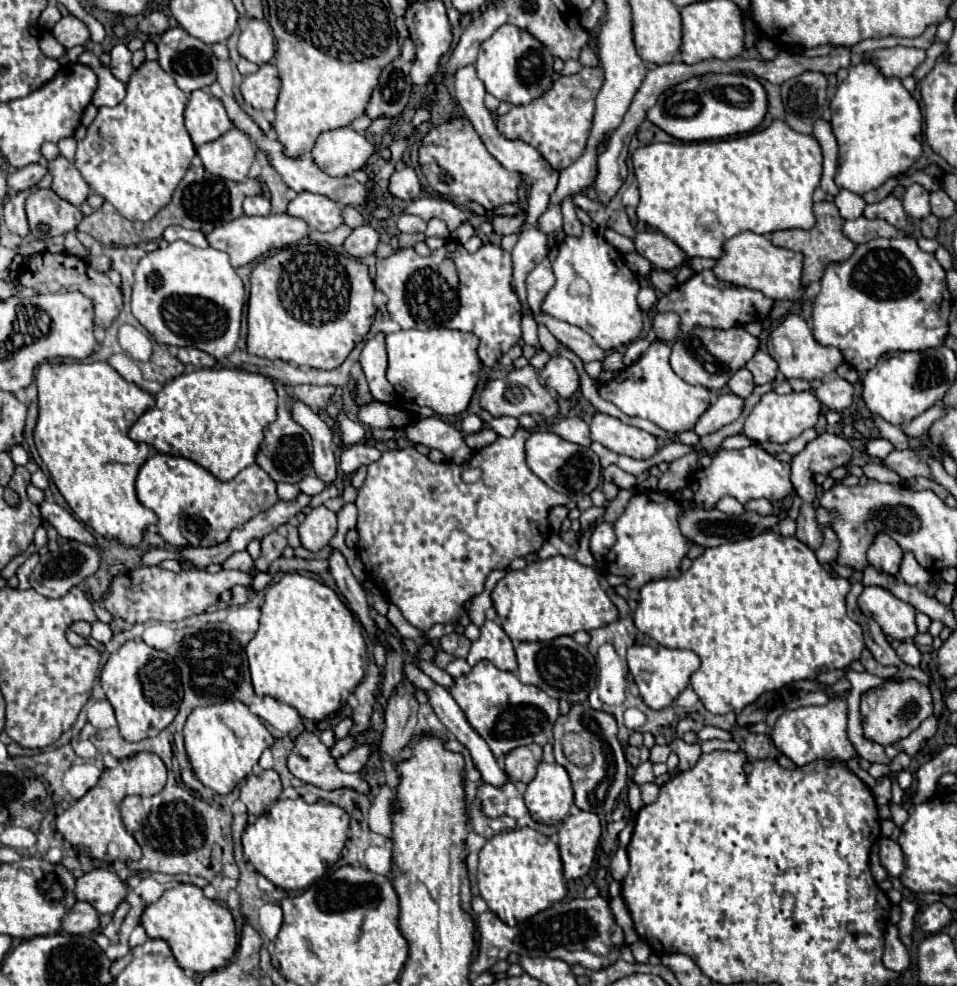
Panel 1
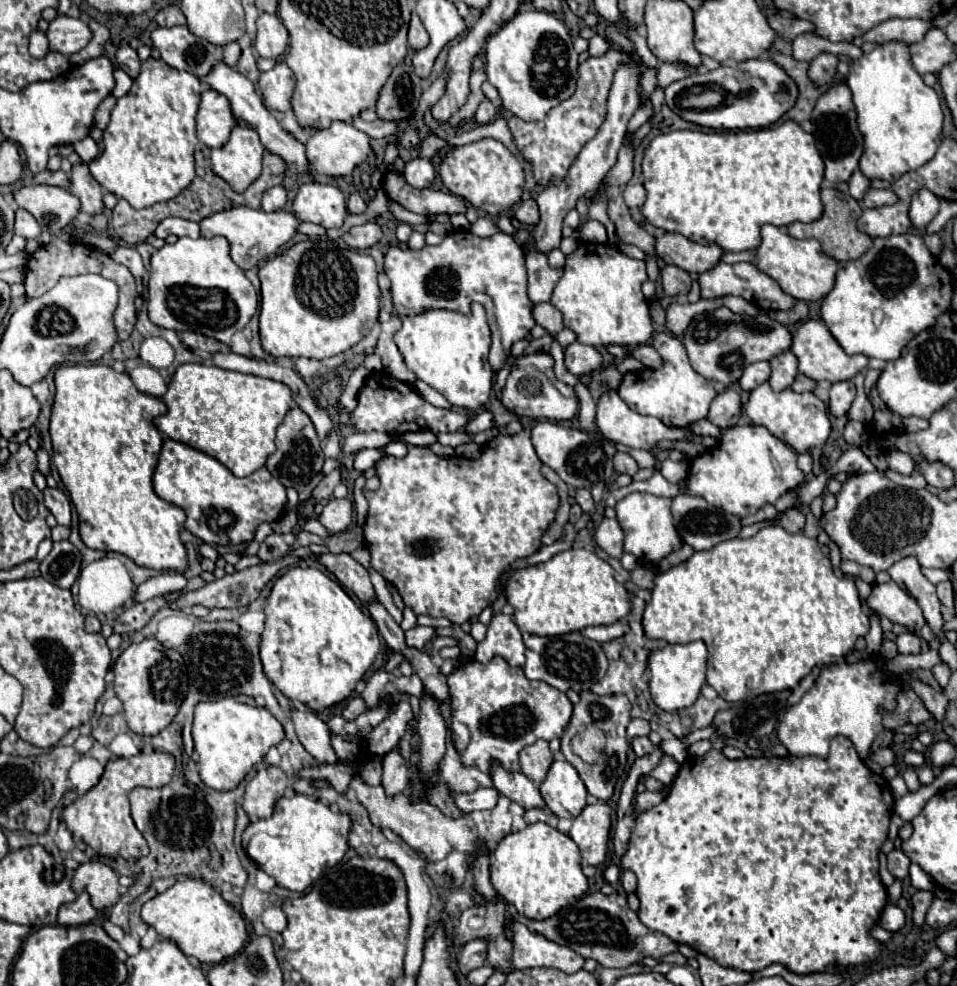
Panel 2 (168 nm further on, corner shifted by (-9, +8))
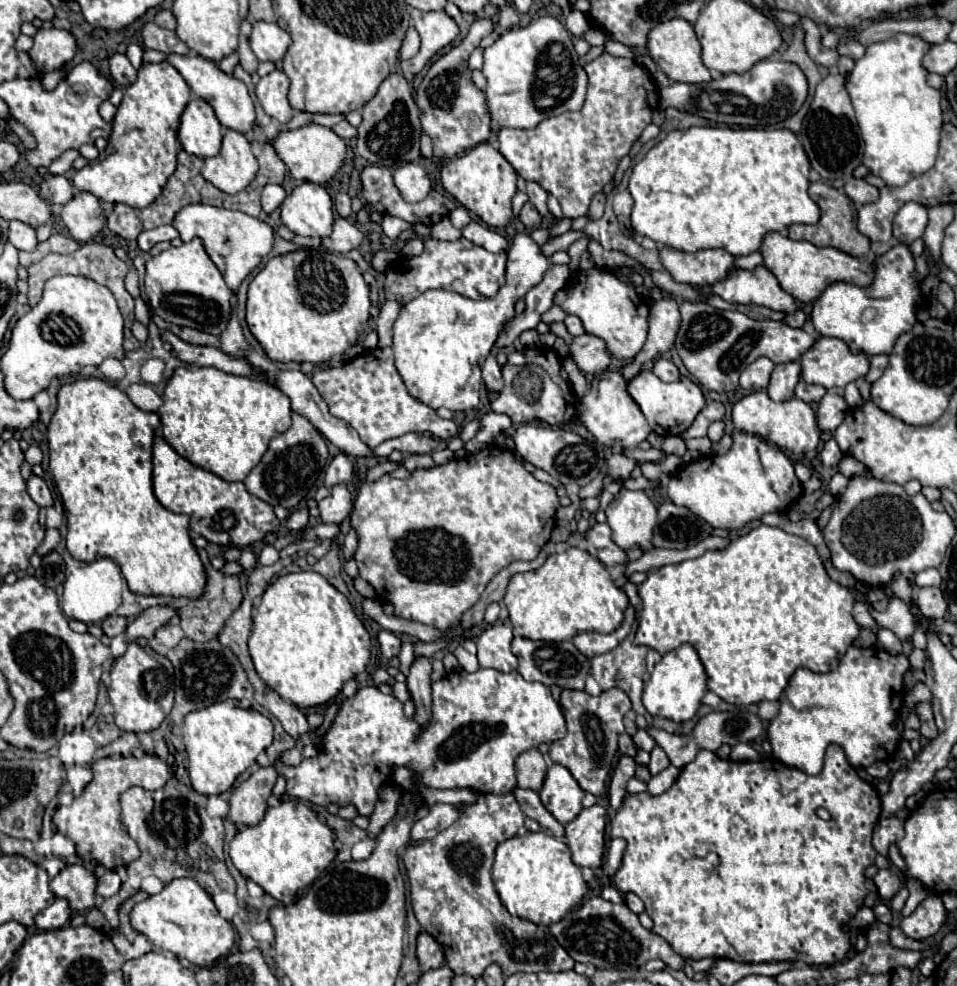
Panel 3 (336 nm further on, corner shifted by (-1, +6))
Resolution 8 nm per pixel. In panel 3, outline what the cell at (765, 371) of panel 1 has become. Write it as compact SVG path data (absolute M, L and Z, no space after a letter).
M792 361L792 363L782 363L782 365L776 365L774 373L772 373L772 379L770 379L770 385L768 385L768 395L774 399L774 401L788 401L794 397L794 387L796 383L800 381L800 363L798 361Z

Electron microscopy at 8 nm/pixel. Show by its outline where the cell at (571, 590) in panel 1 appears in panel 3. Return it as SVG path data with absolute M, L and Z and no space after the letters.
M570 547L564 553L554 553L546 559L546 563L528 573L516 573L506 589L504 603L510 611L510 619L514 625L514 633L526 637L526 639L540 639L540 641L570 641L578 633L596 631L596 633L612 633L620 627L624 621L624 611L628 607L628 597L622 589L618 589L608 573L608 569L596 561L586 551L580 551L578 547Z

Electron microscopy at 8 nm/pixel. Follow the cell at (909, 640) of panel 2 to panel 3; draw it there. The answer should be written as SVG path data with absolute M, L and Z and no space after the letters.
M878 629L876 639L878 639L878 643L880 643L888 653L902 653L902 643L900 643L900 639L898 639L892 631L888 631L888 629Z

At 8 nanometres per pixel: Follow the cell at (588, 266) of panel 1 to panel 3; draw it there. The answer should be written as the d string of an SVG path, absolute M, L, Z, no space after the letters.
M598 267L590 271L580 271L580 281L576 281L576 285L570 289L562 289L556 295L554 303L560 305L566 313L580 317L586 333L604 337L608 351L616 359L632 361L646 343L649 307L636 293L636 289L630 283L622 281L616 271L606 271Z

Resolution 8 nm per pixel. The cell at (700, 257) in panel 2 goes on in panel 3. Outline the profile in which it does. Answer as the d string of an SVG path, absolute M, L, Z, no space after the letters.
M664 247L660 251L660 261L664 269L674 277L674 281L688 283L692 287L704 287L716 281L724 281L734 269L734 257L724 249L682 253Z

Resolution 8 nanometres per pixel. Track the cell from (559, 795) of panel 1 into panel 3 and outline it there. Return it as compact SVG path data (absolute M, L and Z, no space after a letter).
M554 763L548 769L548 777L544 781L544 787L540 791L542 805L560 821L568 823L582 811L582 799L586 791L578 785L578 781L572 777L572 773Z

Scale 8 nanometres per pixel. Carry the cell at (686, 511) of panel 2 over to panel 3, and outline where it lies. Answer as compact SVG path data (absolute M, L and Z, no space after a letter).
M666 501L658 507L652 545L660 549L686 549L700 543L710 533L712 527L704 519L688 513L684 507L672 505L672 501Z

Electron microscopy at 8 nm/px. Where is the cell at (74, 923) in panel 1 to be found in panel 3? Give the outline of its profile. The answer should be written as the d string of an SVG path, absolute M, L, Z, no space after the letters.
M56 899L50 907L46 907L44 911L40 911L36 917L34 917L34 923L38 929L60 929L64 925L68 925L70 921L70 915L72 911L68 909L68 901L64 899Z

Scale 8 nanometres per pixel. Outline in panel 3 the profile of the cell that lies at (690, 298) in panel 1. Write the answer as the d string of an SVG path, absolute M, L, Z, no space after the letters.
M764 265L752 271L732 269L724 281L712 285L712 291L728 303L764 305L784 313L796 311L796 303L792 307L792 295L780 287L778 279Z

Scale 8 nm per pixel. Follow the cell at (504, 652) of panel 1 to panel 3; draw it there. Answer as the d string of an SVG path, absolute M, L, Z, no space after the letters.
M502 623L488 625L476 639L478 661L482 669L496 669L500 673L512 673L518 669L518 659L510 651L512 629Z

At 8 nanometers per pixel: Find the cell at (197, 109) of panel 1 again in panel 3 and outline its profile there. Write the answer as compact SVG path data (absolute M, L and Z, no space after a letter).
M192 99L180 115L178 143L190 155L200 159L214 157L220 151L224 127L214 115L214 109L204 99Z

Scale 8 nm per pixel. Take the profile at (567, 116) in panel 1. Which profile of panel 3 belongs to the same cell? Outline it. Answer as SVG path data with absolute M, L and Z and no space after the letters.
M604 53L598 59L590 61L584 69L588 73L590 83L584 107L580 111L568 111L558 117L544 119L534 129L500 129L498 133L500 153L516 169L516 173L524 179L540 183L548 193L552 193L560 201L564 217L570 219L588 213L592 197L612 181L620 159L630 153L634 141L642 135L646 125L652 123L652 111L658 107L658 87L648 75L648 71L644 71L636 61Z

